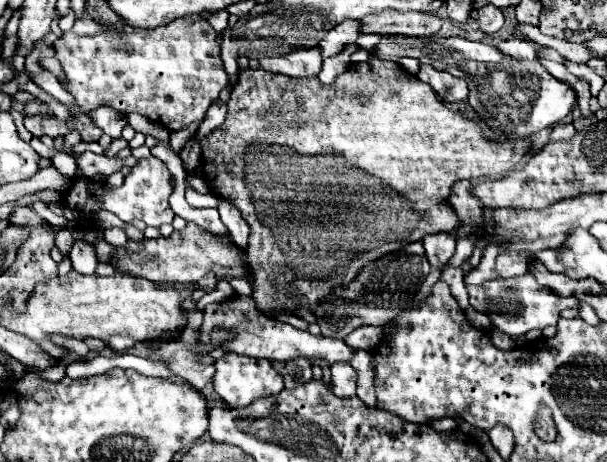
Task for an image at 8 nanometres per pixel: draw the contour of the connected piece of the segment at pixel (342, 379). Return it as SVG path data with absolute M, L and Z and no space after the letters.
M334 364L332 370L332 392L338 398L350 398L356 394L356 370L350 364Z

